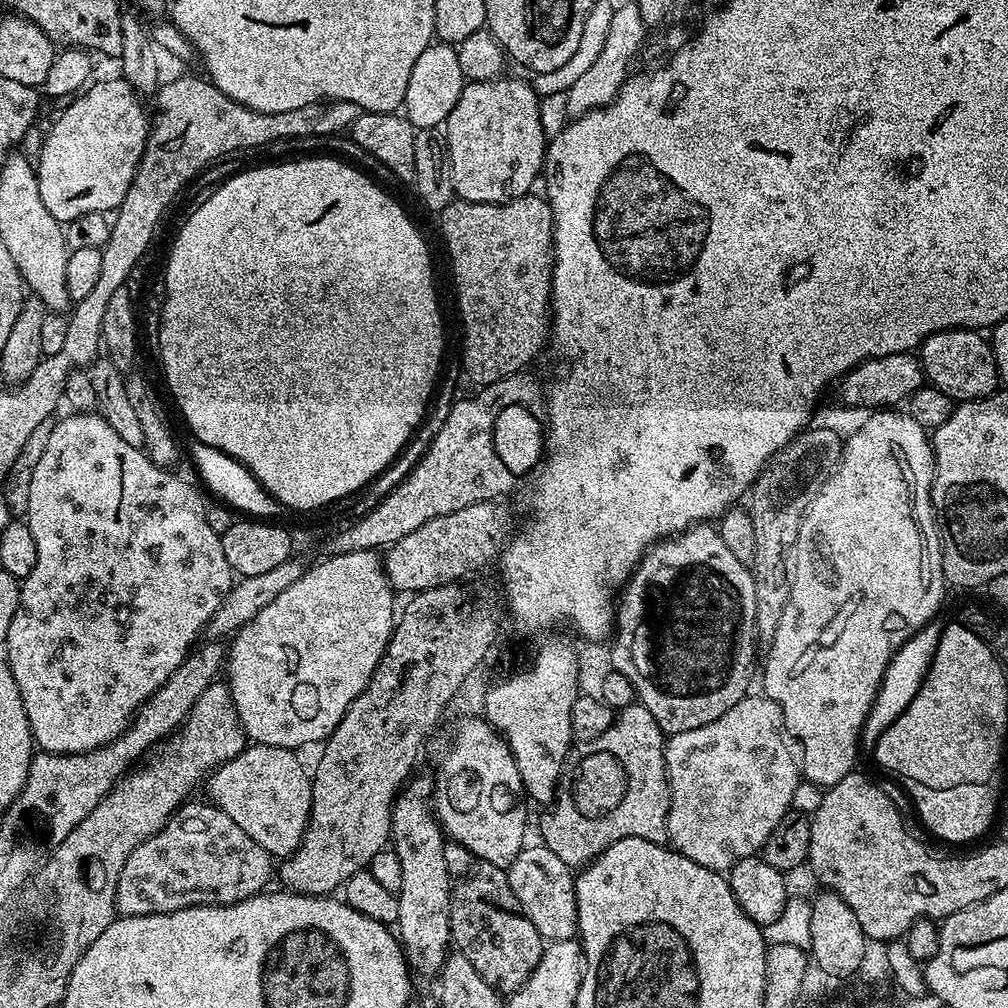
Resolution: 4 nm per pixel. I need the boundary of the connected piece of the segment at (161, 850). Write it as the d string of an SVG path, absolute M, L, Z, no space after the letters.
M185 802L166 826L142 842L126 858L116 883L116 910L120 916L149 916L177 912L203 904L233 904L269 887L274 860L234 818L211 802Z

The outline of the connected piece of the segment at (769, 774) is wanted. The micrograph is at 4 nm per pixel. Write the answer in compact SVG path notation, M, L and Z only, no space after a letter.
M749 694L745 696L742 702L738 702L738 706L730 706L730 710L726 710L726 714L722 714L722 718L718 718L706 726L698 726L698 730L690 730L682 734L668 736L664 745L664 761L666 762L668 789L670 790L668 840L670 841L671 847L681 852L686 858L690 858L690 862L694 862L698 866L709 868L721 874L727 873L739 860L747 860L755 857L763 849L766 838L770 838L774 826L778 826L780 819L789 815L795 788L802 781L802 772L798 767L797 757L794 755L793 749L792 752L788 749L787 743L789 744L789 741L786 739L782 710L776 703L769 700L763 694L757 694L757 696L755 694Z

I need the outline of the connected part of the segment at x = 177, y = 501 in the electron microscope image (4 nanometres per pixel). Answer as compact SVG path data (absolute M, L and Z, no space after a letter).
M76 410L72 416L64 416L60 421L58 419L52 425L52 433L47 439L46 450L42 453L37 466L34 467L33 477L30 479L29 506L26 513L26 522L30 526L30 534L34 534L34 546L38 546L38 562L34 562L34 570L30 570L30 574L21 583L22 602L18 602L18 614L14 614L14 623L10 625L10 634L6 645L6 659L10 670L14 674L14 682L18 682L18 690L22 694L22 706L26 710L26 718L28 725L32 731L32 738L35 747L42 752L53 752L54 754L66 754L89 752L94 748L100 748L103 744L108 744L114 737L118 736L125 728L132 715L140 708L142 702L154 694L154 690L158 690L158 686L162 686L162 682L166 682L166 678L170 678L170 674L174 674L174 670L178 670L178 666L182 663L188 653L190 647L196 642L196 635L199 637L208 620L218 610L218 606L224 601L224 595L227 594L234 583L234 573L230 562L226 562L226 554L222 554L222 542L220 541L220 532L212 529L212 524L208 521L208 512L204 509L204 500L200 497L201 489L191 484L188 480L183 480L180 476L175 476L175 471L159 468L141 449L130 446L127 442L122 442L118 438L118 434L111 429L111 426L103 419L103 417L92 410Z

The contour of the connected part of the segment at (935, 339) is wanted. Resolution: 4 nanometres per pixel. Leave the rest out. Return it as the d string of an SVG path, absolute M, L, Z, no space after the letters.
M951 328L945 332L930 334L919 346L920 365L924 368L927 383L931 387L942 390L942 394L949 396L954 402L986 398L1001 387L1000 371L992 353L991 343L980 336L983 335L979 331L970 328Z

